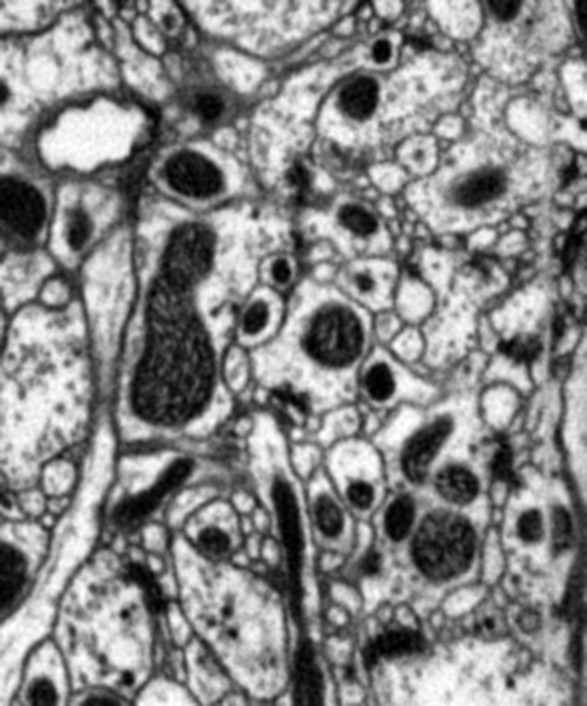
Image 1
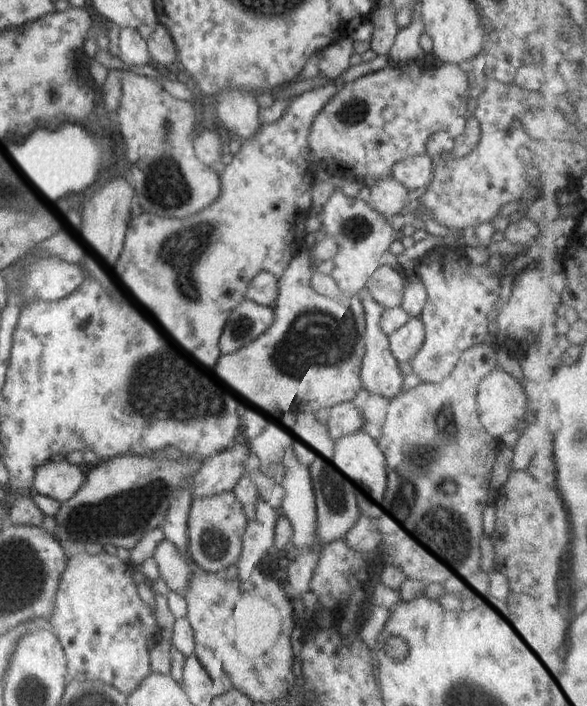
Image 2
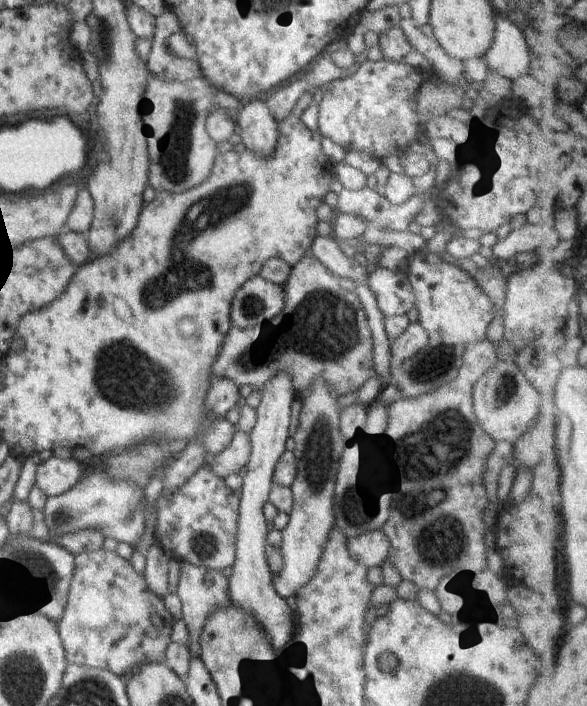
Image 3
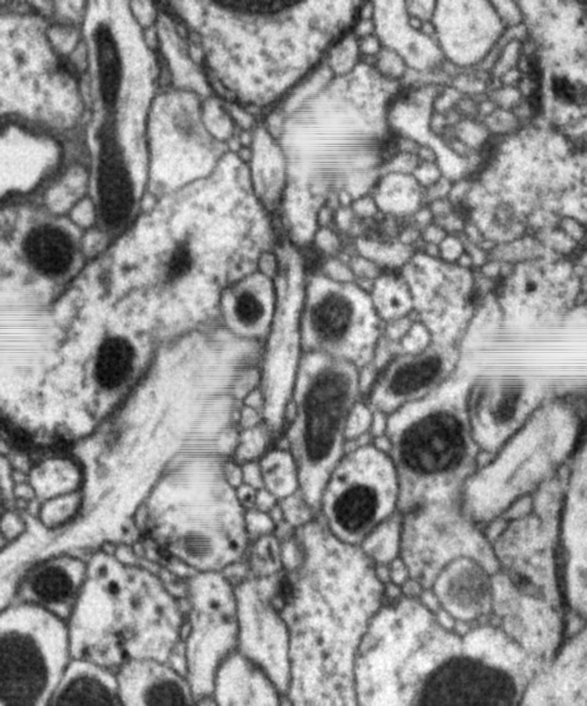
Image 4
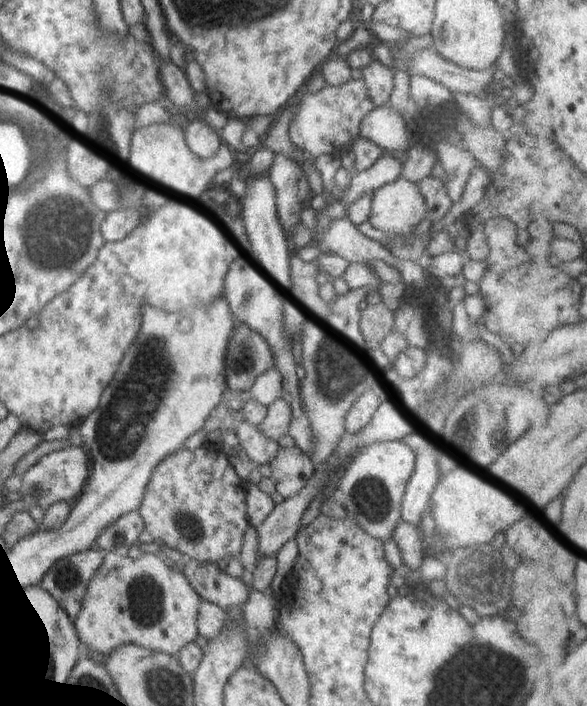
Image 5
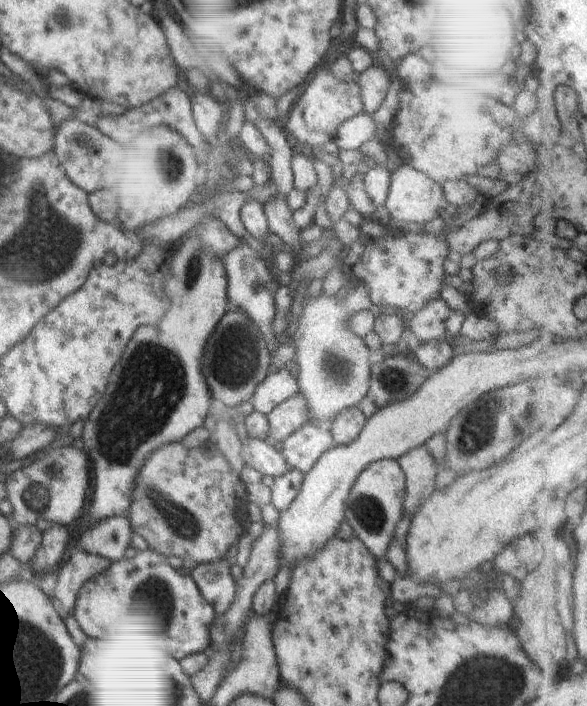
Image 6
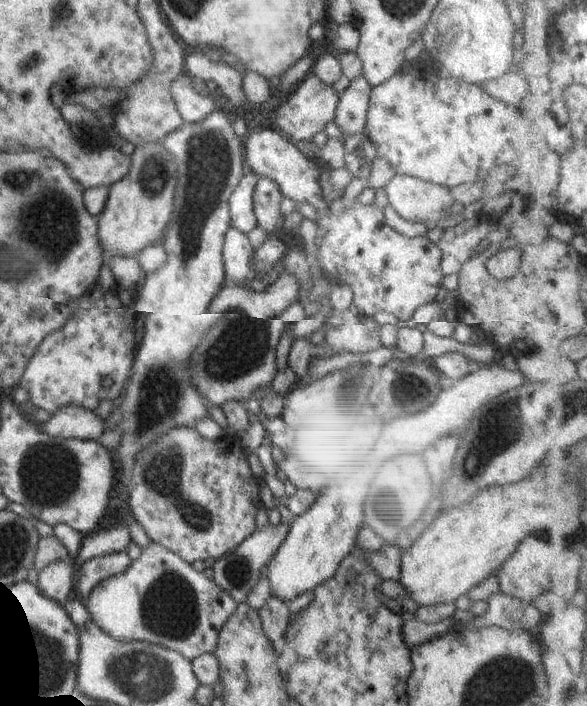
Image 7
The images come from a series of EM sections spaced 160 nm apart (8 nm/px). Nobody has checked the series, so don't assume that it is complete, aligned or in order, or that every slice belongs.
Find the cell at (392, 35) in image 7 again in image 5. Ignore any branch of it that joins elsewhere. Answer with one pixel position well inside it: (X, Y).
(411, 7)

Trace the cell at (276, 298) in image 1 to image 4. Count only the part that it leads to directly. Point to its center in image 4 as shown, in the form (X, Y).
(248, 306)

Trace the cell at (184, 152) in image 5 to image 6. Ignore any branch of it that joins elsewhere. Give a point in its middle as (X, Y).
(162, 174)

